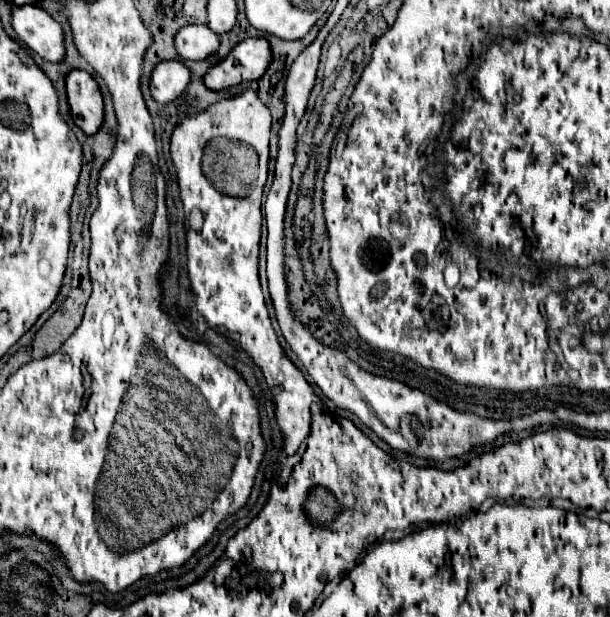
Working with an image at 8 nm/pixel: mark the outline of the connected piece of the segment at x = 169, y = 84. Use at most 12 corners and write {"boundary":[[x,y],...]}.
{"boundary":[[180,59],[158,63],[150,77],[160,105],[184,95],[190,71]]}

